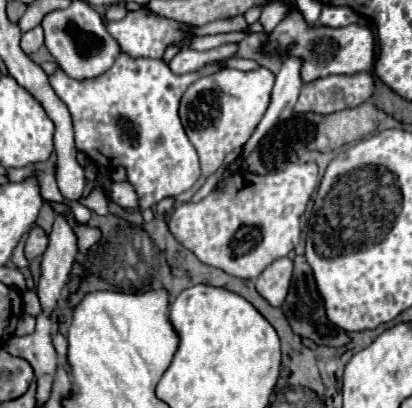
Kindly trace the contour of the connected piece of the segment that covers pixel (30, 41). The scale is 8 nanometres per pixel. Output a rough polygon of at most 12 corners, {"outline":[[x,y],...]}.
{"outline":[[43,29],[21,35],[21,49],[31,55],[43,45]]}

